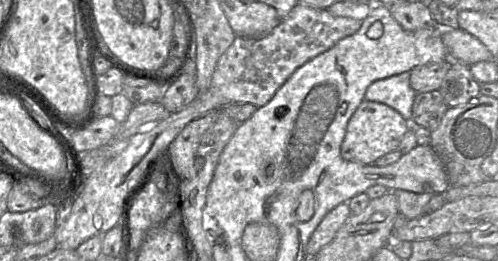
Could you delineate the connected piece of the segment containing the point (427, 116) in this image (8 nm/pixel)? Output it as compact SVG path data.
M439 90L417 93L412 106L412 122L433 132L448 108Z

